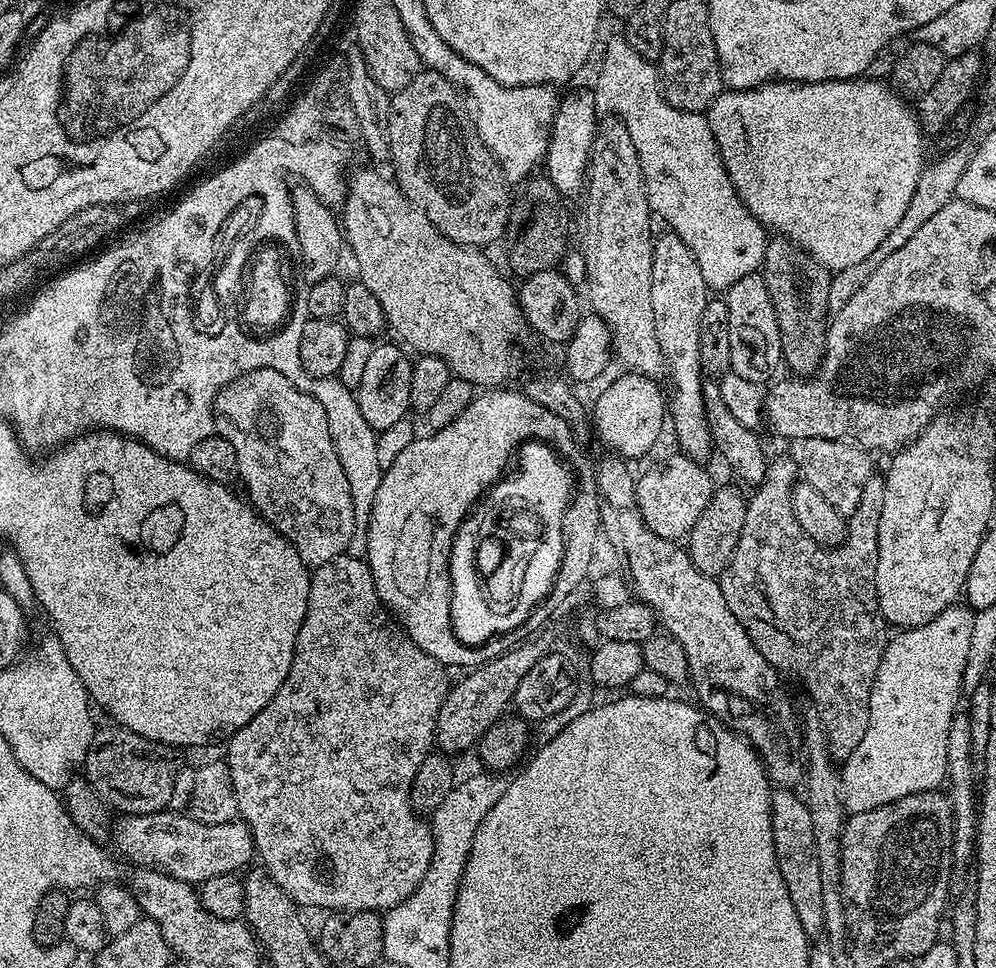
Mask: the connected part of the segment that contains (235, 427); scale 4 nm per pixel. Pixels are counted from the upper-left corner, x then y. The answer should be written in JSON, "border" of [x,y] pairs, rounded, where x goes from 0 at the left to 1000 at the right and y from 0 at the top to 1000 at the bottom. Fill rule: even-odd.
{"border":[[[259,381],[244,384],[239,390],[235,390],[235,395],[231,395],[217,409],[217,414],[213,417],[213,431],[215,432],[216,449],[222,450],[235,461],[238,469],[238,486],[240,495],[245,495],[245,500],[249,503],[248,515],[254,525],[261,530],[264,537],[275,548],[279,548],[279,552],[283,552],[295,564],[295,568],[299,568],[299,576],[303,576],[303,581],[311,589],[316,589],[327,585],[327,581],[331,581],[335,576],[346,573],[349,569],[349,561],[351,556],[357,553],[355,548],[355,527],[353,526],[353,515],[351,514],[351,498],[347,498],[347,490],[343,490],[343,477],[339,477],[339,469],[335,465],[335,457],[331,452],[331,440],[327,440],[327,424],[323,424],[323,419],[319,415],[315,415],[315,411],[311,411],[311,407],[304,406],[299,403],[292,395],[288,394],[283,386],[276,382]]]}

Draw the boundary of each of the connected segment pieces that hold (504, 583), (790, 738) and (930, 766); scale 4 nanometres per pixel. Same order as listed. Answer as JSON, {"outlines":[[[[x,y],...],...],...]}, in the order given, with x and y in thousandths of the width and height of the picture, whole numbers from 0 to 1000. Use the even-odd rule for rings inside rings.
{"outlines":[[[[531,457],[523,459],[520,464],[520,474],[516,479],[516,487],[498,497],[480,518],[480,524],[463,541],[458,550],[458,559],[454,562],[454,650],[459,659],[466,665],[481,667],[488,662],[501,658],[503,655],[513,654],[521,650],[522,646],[534,632],[534,627],[542,623],[550,615],[554,603],[558,599],[558,590],[566,571],[566,529],[570,525],[570,518],[574,515],[576,507],[576,492],[570,489],[570,483],[559,468],[555,467],[549,459]]],[[[610,469],[602,480],[597,480],[596,491],[598,509],[602,515],[602,549],[605,557],[610,557],[611,564],[622,573],[622,579],[627,582],[626,590],[629,592],[634,615],[656,629],[662,648],[670,656],[685,663],[685,671],[689,671],[693,711],[699,714],[698,722],[702,730],[755,768],[763,786],[767,788],[772,807],[779,814],[798,815],[798,810],[802,806],[804,809],[809,802],[809,778],[805,748],[802,743],[799,745],[795,723],[791,720],[790,713],[783,708],[784,695],[773,684],[769,684],[769,680],[765,680],[753,655],[749,655],[747,648],[733,634],[729,618],[725,618],[722,598],[699,588],[690,569],[680,559],[661,556],[661,552],[657,552],[653,543],[649,543],[639,519],[640,493],[637,488],[635,492],[631,479],[632,476],[621,470]]],[[[958,622],[946,634],[936,636],[929,645],[909,648],[888,666],[886,684],[873,717],[873,750],[859,774],[845,789],[847,833],[852,840],[872,839],[902,824],[923,818],[939,818],[952,805],[950,767],[954,746],[961,739],[960,726],[966,720],[970,679],[980,632],[971,623]]]]}

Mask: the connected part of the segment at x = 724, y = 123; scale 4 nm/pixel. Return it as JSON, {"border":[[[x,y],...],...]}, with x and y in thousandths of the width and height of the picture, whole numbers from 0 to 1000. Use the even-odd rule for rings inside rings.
{"border":[[[860,81],[857,83],[827,83],[823,87],[796,87],[789,83],[780,83],[773,87],[763,87],[760,91],[744,91],[727,93],[710,114],[711,129],[717,138],[717,147],[723,156],[725,167],[729,171],[729,180],[741,200],[741,205],[753,217],[753,221],[772,241],[793,248],[806,260],[812,260],[825,276],[836,282],[845,280],[849,275],[873,267],[882,254],[886,254],[890,242],[902,233],[906,221],[910,221],[910,213],[914,213],[914,205],[918,205],[918,192],[922,192],[922,184],[930,171],[928,165],[929,137],[924,135],[924,126],[920,123],[917,108],[900,94],[899,90],[887,87],[884,83]]]}

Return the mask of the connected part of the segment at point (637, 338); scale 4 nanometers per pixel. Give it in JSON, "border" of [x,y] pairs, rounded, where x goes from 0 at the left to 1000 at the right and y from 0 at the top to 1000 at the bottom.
{"border":[[[617,122],[607,123],[598,133],[593,156],[592,177],[588,183],[590,208],[586,211],[586,250],[584,257],[588,273],[588,299],[593,321],[608,333],[614,346],[614,363],[632,384],[644,384],[646,388],[662,389],[668,383],[667,367],[657,345],[657,320],[653,317],[653,287],[655,286],[655,254],[657,220],[651,214],[651,201],[647,195],[647,181],[643,179],[641,157],[627,127]]]}

